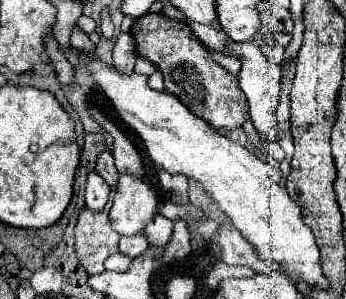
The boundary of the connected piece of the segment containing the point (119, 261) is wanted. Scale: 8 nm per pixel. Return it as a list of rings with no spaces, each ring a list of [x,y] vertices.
[[[112,254],[108,260],[106,260],[106,270],[126,270],[128,268],[128,264],[132,262],[132,258],[126,258],[126,256],[122,256],[122,254]]]

